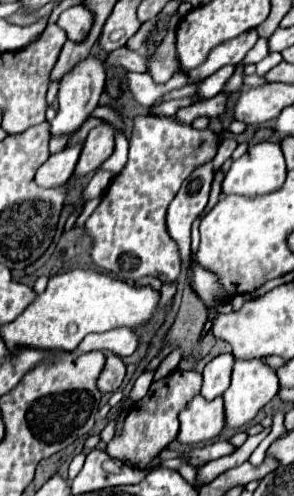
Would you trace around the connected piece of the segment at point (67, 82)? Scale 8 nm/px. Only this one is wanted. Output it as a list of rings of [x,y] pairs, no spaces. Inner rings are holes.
[[[88,55],[84,61],[76,63],[72,67],[72,71],[68,71],[60,79],[60,89],[58,89],[57,95],[60,107],[58,107],[56,117],[50,121],[50,133],[52,135],[62,135],[62,133],[76,131],[90,117],[94,107],[98,105],[98,99],[104,91],[104,83],[106,83],[106,69],[104,69],[104,63],[98,57]]]

